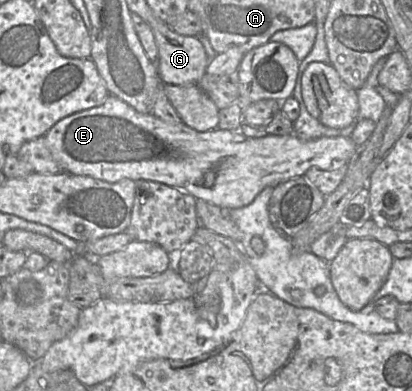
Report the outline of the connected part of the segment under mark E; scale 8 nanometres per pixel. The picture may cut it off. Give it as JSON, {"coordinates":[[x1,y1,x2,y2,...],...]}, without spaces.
{"coordinates":[[109,96,105,100,105,102,99,106,71,114,59,120,46,132,46,134,43,137,45,139,45,144,50,150,54,160,61,167,62,169,61,172,67,172,73,175,89,176,89,177,103,180,110,183,118,182,122,179,131,179,134,181,145,180,145,181,158,182,171,187,178,188,186,193,191,194,197,200,203,200,223,210,232,210,232,209,247,206,266,187,274,188,278,184,286,182,290,179,297,178,297,177,304,177,306,172,311,168,318,167,324,170,337,169,347,164,347,162,350,160,350,158,355,153,358,147,350,139,350,137,343,137,343,136,321,137,314,140,304,140,299,138,294,133,289,135,284,135,284,136,267,135,265,137,255,138,255,137,247,137,239,130,229,131,229,130,215,129,208,132,199,132,197,130,194,130,188,127,184,123,182,123,181,125,171,125,160,120,159,118,155,117,151,113,148,113,148,114,139,113,124,101,113,96]]}

